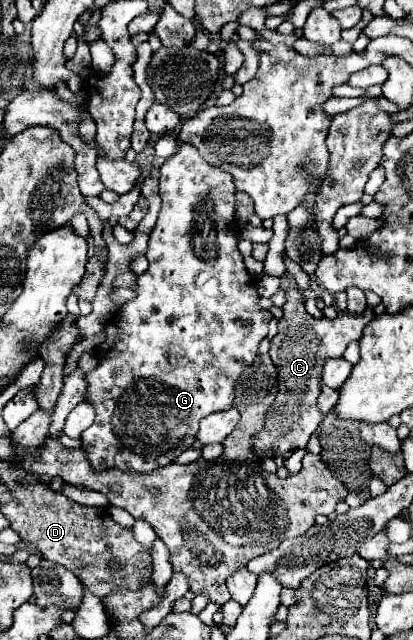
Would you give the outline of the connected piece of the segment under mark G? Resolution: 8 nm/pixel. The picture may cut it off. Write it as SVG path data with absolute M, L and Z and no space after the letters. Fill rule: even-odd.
M179 145L177 153L171 155L163 165L161 165L161 179L159 179L159 195L161 198L161 208L157 225L149 237L149 247L147 247L147 261L149 269L137 277L137 297L133 301L127 301L119 312L109 319L109 325L105 329L107 339L95 349L95 355L99 359L99 365L85 375L87 381L87 399L93 401L97 417L89 429L83 431L81 435L81 445L83 451L87 453L87 459L95 469L107 469L107 467L117 467L121 471L137 471L137 473L151 473L159 467L165 467L175 461L177 455L181 455L187 447L193 445L195 435L199 431L199 421L215 411L225 411L231 409L233 399L235 399L235 381L239 375L245 371L255 361L259 343L263 337L267 337L267 323L271 319L271 313L267 309L259 307L259 293L255 289L255 281L249 277L243 257L237 249L237 227L235 225L235 183L233 177L221 169L215 169L213 165L207 165L203 157L199 157L199 151L193 145Z

